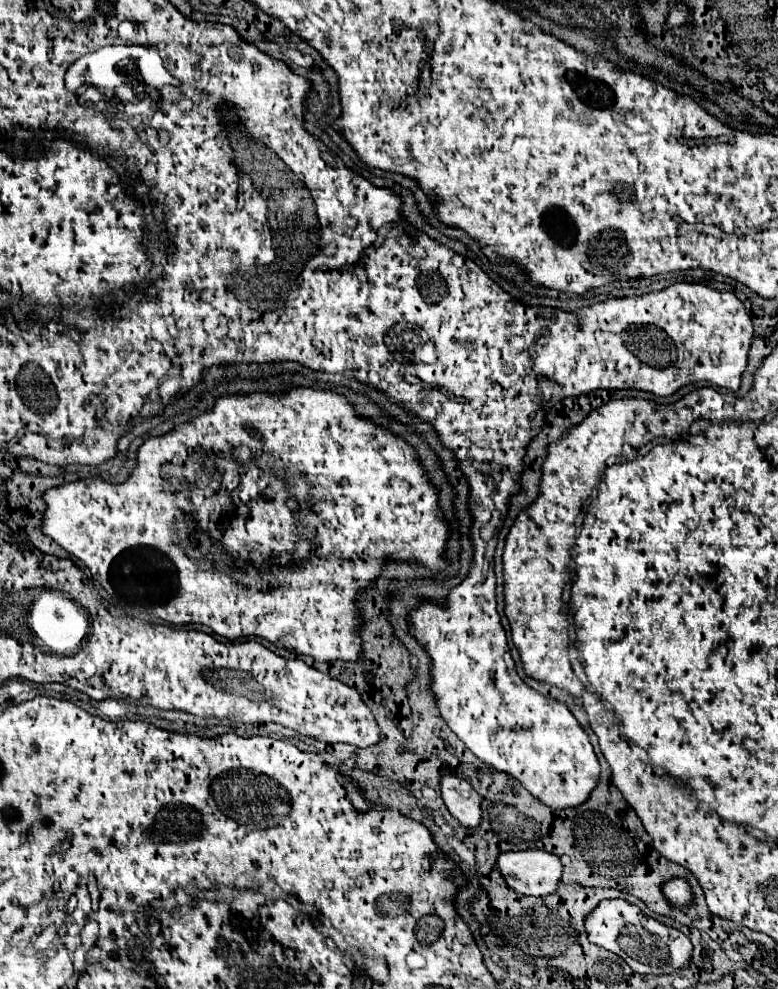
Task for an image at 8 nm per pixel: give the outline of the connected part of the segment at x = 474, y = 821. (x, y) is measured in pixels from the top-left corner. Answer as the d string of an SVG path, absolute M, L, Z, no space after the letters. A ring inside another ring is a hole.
M451 775L441 777L441 797L447 805L449 813L465 827L477 827L481 821L479 809L479 795L477 791L465 781Z

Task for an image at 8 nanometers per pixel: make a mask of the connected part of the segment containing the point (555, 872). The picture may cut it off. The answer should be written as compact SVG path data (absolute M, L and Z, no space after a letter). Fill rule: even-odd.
M541 849L499 853L497 869L509 889L531 897L553 893L563 871L559 857Z

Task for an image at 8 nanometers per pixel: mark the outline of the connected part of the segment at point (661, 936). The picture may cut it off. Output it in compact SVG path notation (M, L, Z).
M605 899L587 917L585 931L591 943L613 951L637 973L673 973L683 969L691 959L691 941L675 927L645 915L637 905L625 899Z

